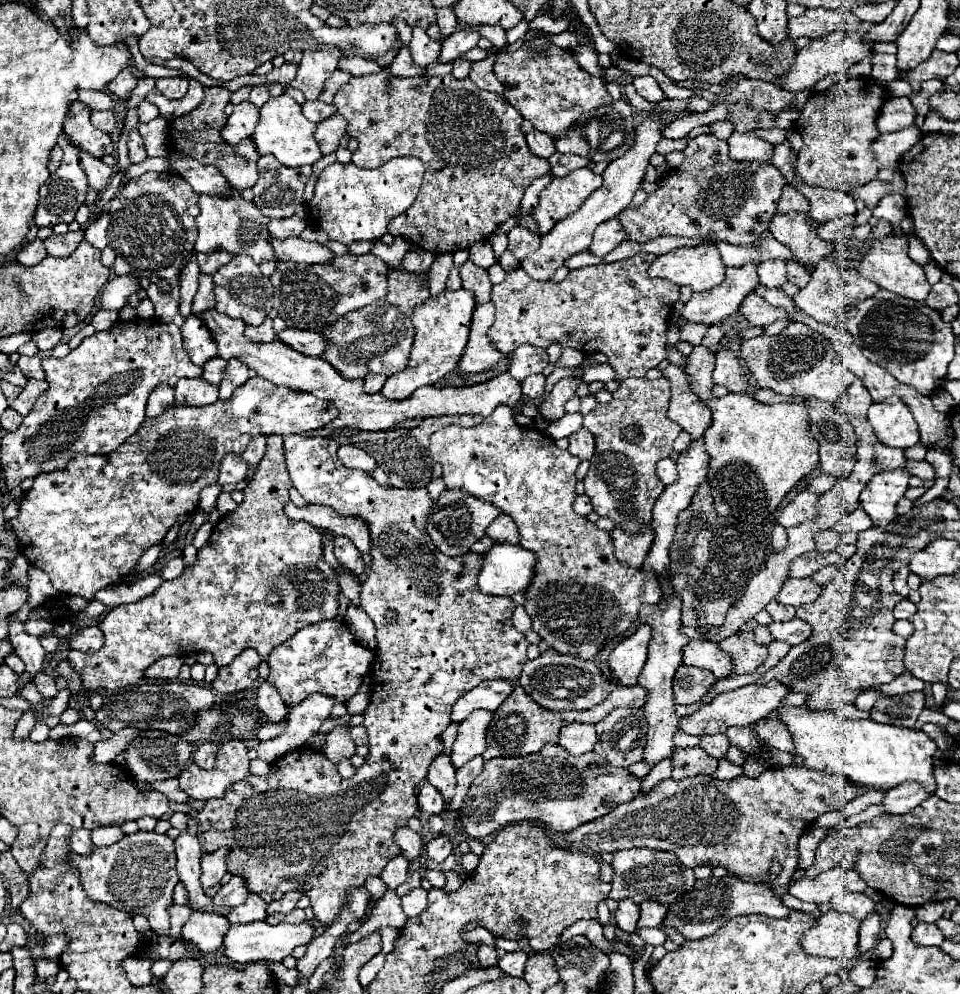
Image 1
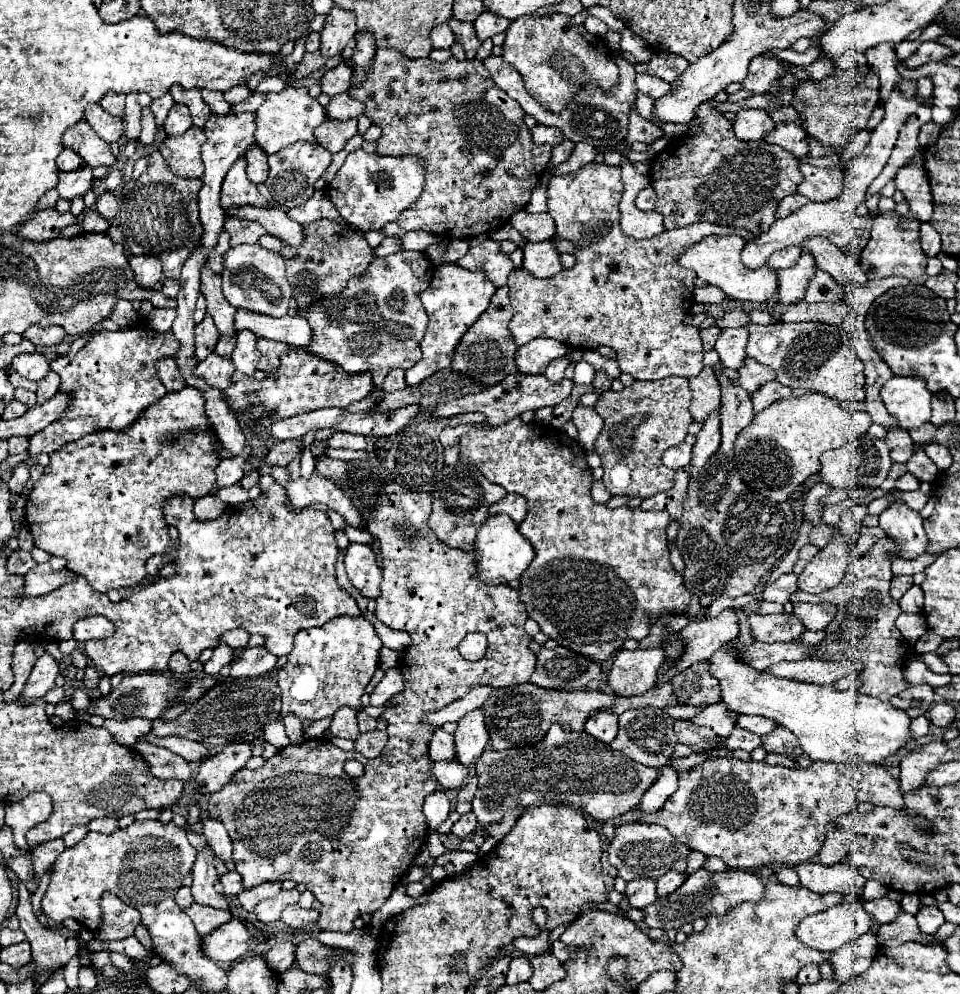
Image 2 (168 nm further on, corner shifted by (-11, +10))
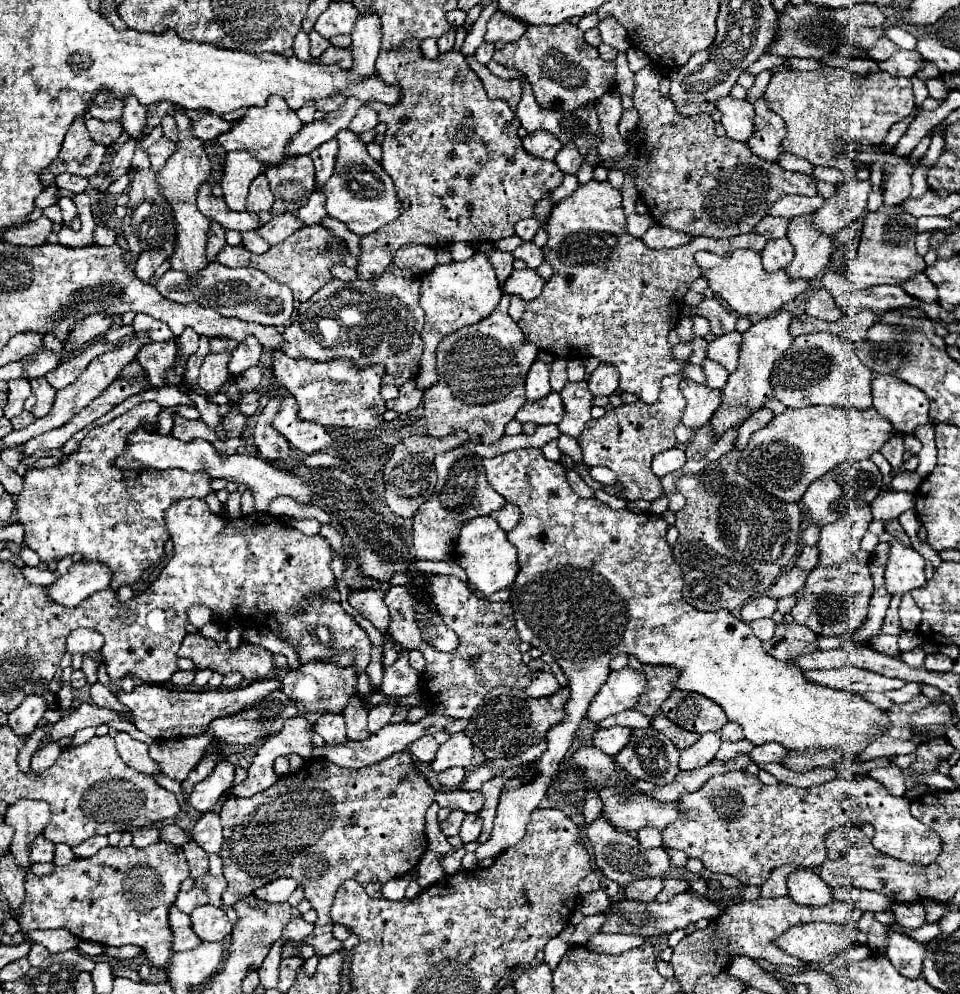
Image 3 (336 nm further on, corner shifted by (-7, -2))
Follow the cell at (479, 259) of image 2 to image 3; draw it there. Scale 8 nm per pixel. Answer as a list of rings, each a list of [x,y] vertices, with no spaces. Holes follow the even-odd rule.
[[[493,248],[493,250],[487,252],[487,256],[489,256],[489,260],[491,260],[491,264],[493,264],[495,272],[497,272],[499,282],[503,284],[503,280],[509,278],[509,274],[513,272],[513,260],[515,260],[513,254],[509,254],[509,252],[501,252],[501,250]]]

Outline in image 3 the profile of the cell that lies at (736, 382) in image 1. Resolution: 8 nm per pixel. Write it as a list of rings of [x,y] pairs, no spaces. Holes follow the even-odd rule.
[[[727,332],[707,344],[707,358],[723,364],[729,372],[735,372],[739,364],[739,348],[741,348],[741,334]]]

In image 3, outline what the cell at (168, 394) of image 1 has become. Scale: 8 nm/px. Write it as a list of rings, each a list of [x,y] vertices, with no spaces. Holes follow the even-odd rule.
[[[171,338],[165,342],[151,342],[147,344],[147,348],[141,348],[137,362],[147,370],[149,382],[153,386],[163,386],[161,376],[165,376],[165,368],[169,368],[169,364],[175,362],[175,356],[177,356],[177,344]]]

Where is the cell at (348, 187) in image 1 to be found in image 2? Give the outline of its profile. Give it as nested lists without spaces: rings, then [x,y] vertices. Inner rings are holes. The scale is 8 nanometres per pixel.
[[[355,150],[331,180],[329,198],[349,224],[363,232],[381,230],[421,196],[425,172],[425,160],[421,156],[377,156]]]

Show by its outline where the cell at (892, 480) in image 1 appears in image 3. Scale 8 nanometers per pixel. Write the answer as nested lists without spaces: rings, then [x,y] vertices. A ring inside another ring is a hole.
[[[895,536],[889,540],[891,542],[891,556],[889,564],[885,568],[885,588],[889,596],[903,596],[915,588],[923,588],[927,584],[925,572],[923,572],[923,556],[909,548],[903,546]]]

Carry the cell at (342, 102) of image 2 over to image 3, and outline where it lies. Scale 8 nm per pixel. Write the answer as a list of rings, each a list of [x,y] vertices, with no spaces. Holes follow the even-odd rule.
[[[361,106],[361,108],[357,110],[357,114],[355,114],[355,118],[351,120],[349,128],[351,128],[355,134],[361,134],[361,132],[365,132],[365,130],[375,128],[377,124],[379,124],[377,112],[375,112],[373,108],[369,108],[369,106]]]

